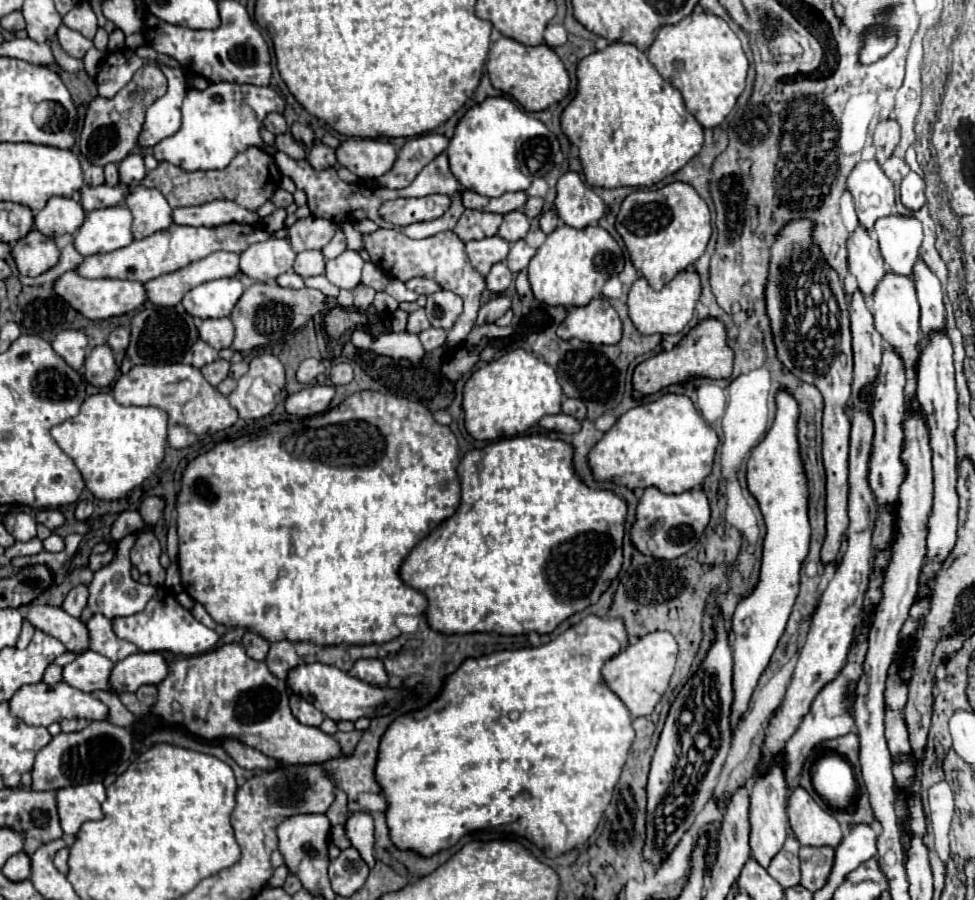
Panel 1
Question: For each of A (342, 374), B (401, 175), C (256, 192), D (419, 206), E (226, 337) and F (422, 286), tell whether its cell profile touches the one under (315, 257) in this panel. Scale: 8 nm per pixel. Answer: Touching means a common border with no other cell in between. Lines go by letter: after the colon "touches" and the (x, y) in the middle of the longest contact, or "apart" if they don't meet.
A: apart
B: apart
C: apart
D: apart
E: apart
F: apart

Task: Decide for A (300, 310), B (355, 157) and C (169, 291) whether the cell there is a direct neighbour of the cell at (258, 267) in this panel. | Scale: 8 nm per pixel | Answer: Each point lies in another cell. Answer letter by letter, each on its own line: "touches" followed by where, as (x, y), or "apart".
A: touches (262, 281)
B: apart
C: touches (238, 264)

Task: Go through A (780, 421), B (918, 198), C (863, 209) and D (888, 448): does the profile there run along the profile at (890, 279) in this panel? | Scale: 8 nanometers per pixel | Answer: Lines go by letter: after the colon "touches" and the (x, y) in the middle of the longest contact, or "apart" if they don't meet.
A: apart
B: apart
C: apart
D: touches (904, 366)

